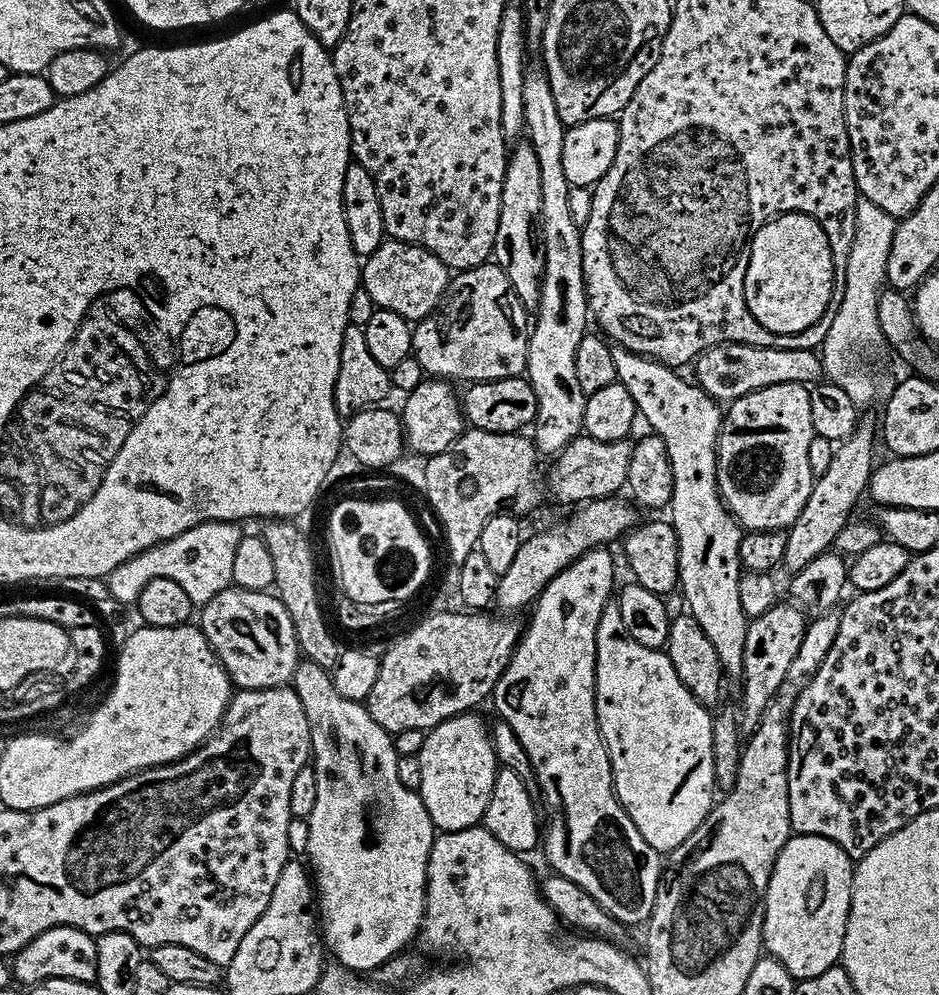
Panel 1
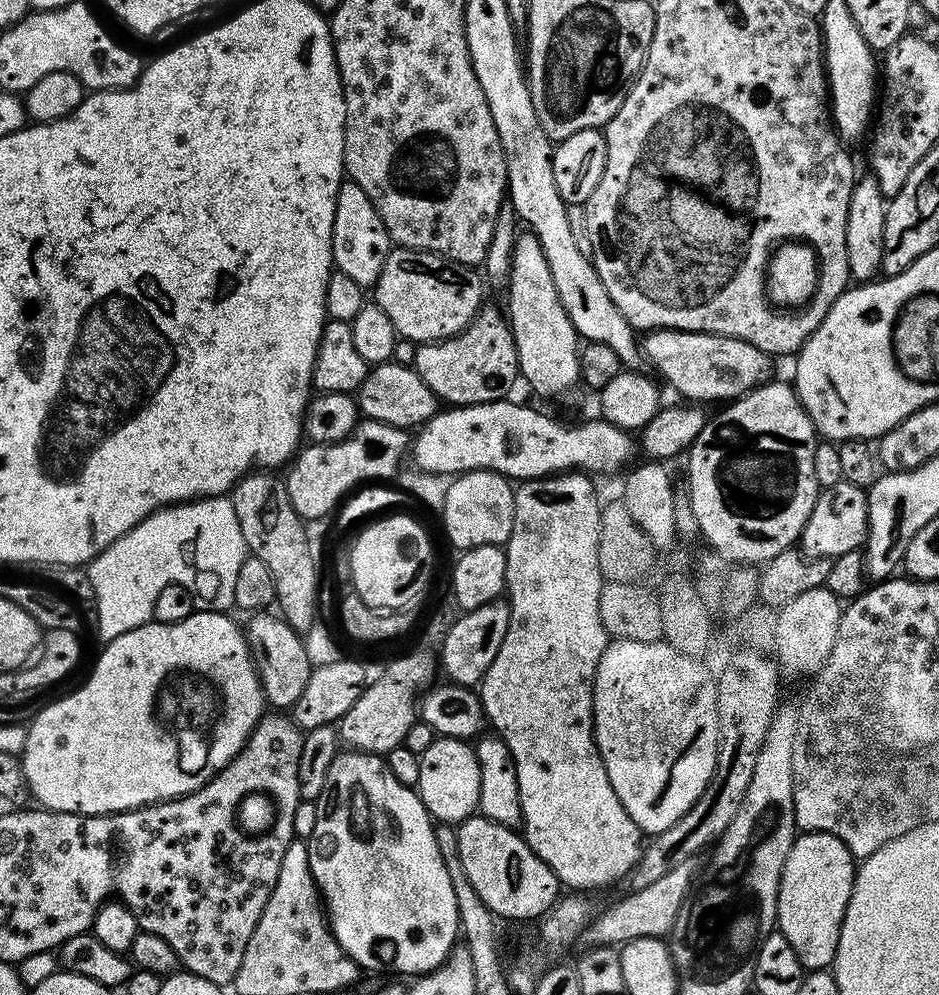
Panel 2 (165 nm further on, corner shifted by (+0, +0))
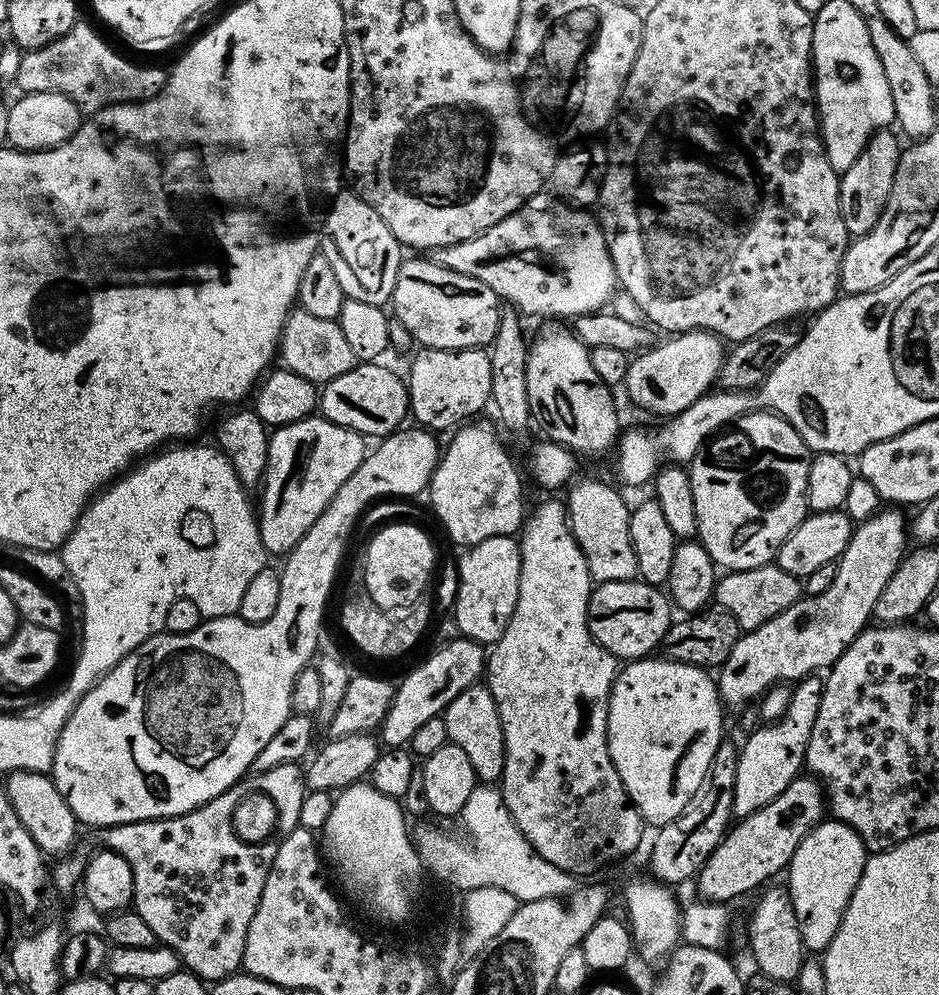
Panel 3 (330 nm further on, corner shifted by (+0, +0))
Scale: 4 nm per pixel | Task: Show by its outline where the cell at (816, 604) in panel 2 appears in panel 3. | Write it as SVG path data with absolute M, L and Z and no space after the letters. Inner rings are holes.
M819 675L805 676L792 689L792 697L785 713L775 723L765 723L757 732L748 736L748 741L738 748L738 770L734 774L734 806L736 818L754 814L762 806L774 802L778 794L790 786L790 782L801 775L805 767L804 755L810 742L810 730L814 718L818 718L818 706L822 702L824 680Z

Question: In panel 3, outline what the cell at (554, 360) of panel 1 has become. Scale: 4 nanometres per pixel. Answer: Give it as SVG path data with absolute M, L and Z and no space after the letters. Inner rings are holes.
M563 499L544 500L533 512L531 509L530 515L522 525L518 539L522 558L522 570L518 582L518 602L514 606L514 614L510 614L510 622L502 638L498 638L498 642L491 645L486 656L486 686L498 706L504 735L504 774L498 787L510 818L514 818L518 830L524 835L526 842L530 842L533 852L546 858L546 862L558 866L558 870L568 872L574 878L580 878L580 876L588 876L591 872L598 871L603 864L612 864L615 860L630 855L639 846L640 839L644 836L644 828L646 829L646 821L636 809L636 805L632 803L628 791L624 789L624 783L610 758L608 749L608 699L612 693L612 684L616 680L618 661L590 634L588 603L592 597L594 581L586 558L578 546L572 528L568 525L568 509L565 501Z

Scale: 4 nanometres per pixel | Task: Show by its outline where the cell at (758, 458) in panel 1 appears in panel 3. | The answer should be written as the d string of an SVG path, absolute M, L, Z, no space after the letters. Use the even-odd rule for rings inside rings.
M753 410L742 414L705 440L686 471L690 490L694 490L698 539L710 554L712 563L729 572L754 570L773 563L784 539L809 515L806 482L810 474L810 450L802 434L798 434L798 430L794 430L794 426L776 412Z

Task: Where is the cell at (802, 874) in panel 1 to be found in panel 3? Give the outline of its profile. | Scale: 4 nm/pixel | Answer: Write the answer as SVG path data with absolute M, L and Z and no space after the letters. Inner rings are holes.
M831 818L817 824L798 846L786 869L786 891L792 900L794 918L798 918L798 934L802 934L802 942L809 953L823 953L834 934L838 934L838 926L846 914L854 886L858 886L858 878L862 878L869 855L855 830Z

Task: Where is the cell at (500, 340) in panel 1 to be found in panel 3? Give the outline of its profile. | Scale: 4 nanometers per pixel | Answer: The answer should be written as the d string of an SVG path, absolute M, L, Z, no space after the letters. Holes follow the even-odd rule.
M420 348L412 358L412 365L406 371L408 406L411 419L419 427L441 434L447 428L455 429L471 421L480 414L475 412L489 407L492 398L490 358L484 348L463 348L457 352Z

